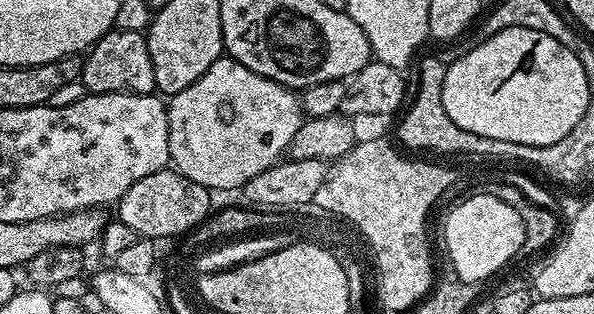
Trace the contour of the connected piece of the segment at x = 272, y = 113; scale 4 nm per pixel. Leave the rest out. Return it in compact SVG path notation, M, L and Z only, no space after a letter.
M229 56L215 60L200 80L173 95L166 115L173 169L211 192L237 191L252 176L277 166L304 121L295 91L244 68Z

